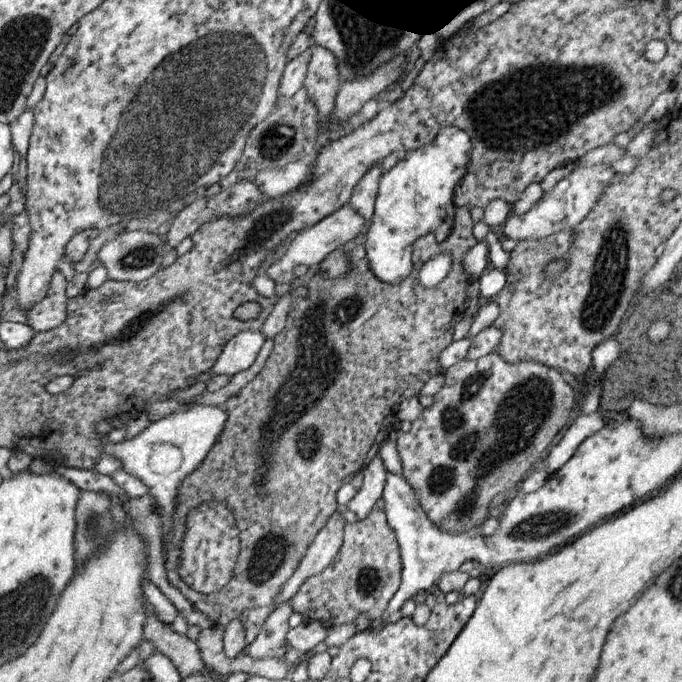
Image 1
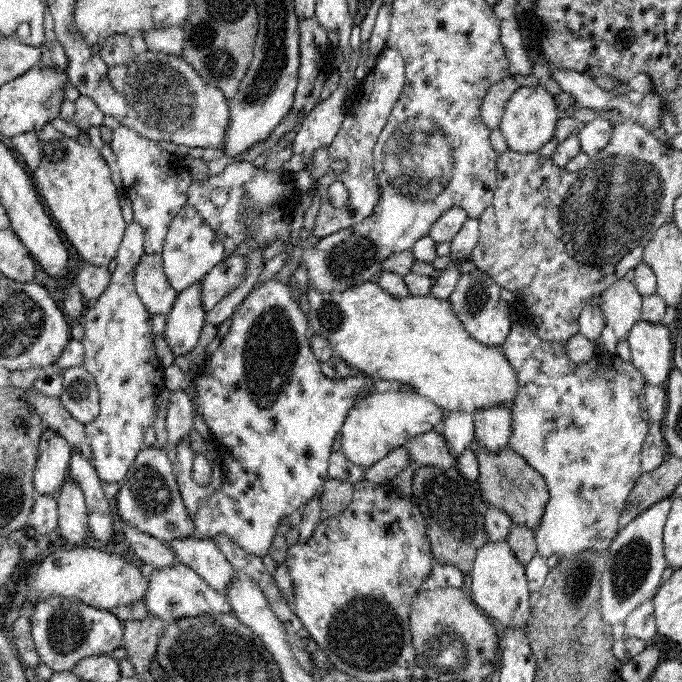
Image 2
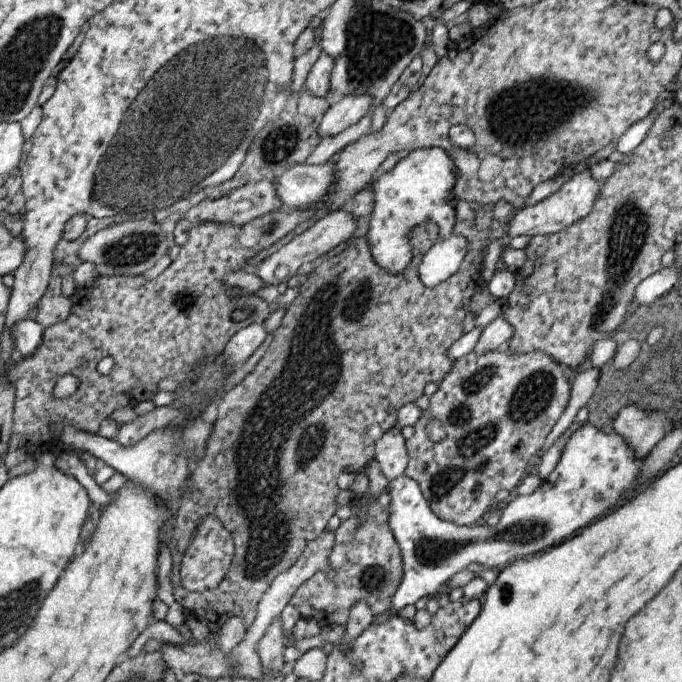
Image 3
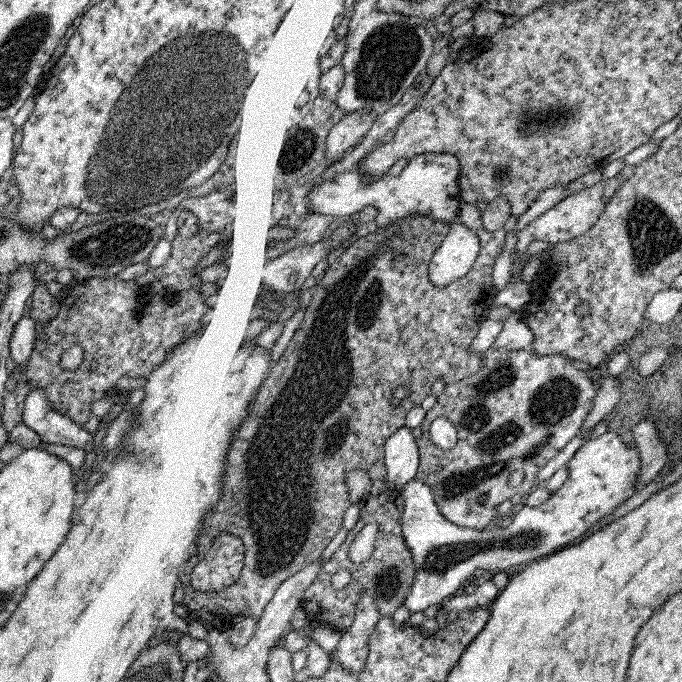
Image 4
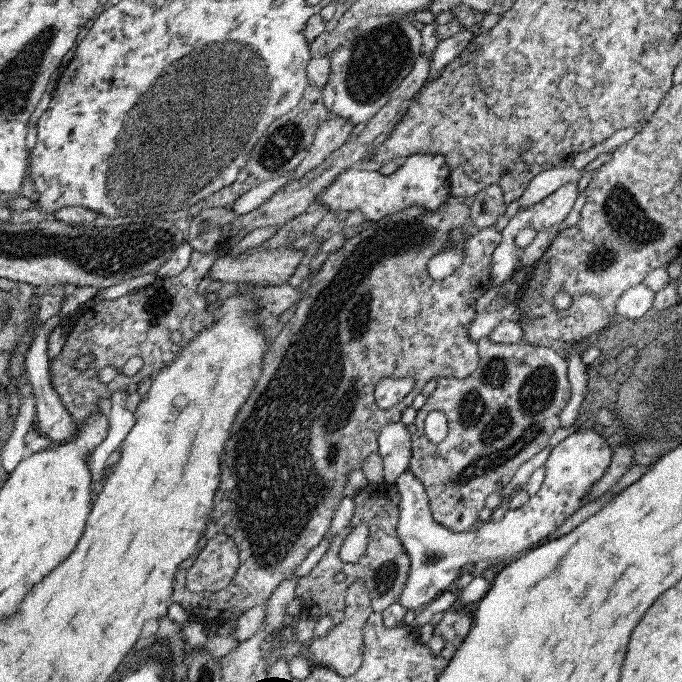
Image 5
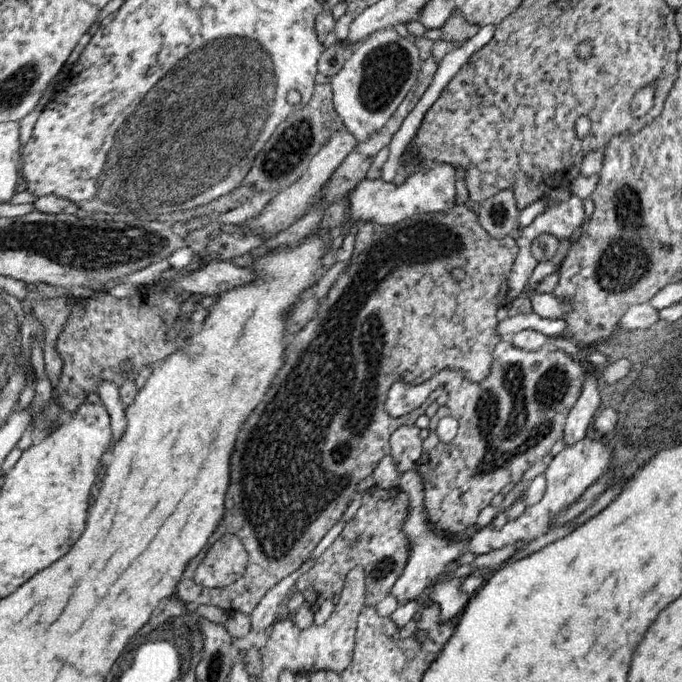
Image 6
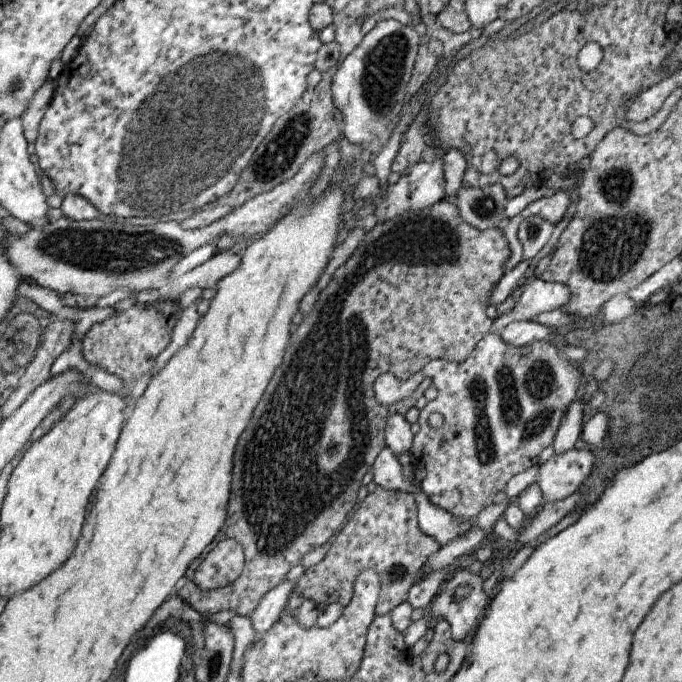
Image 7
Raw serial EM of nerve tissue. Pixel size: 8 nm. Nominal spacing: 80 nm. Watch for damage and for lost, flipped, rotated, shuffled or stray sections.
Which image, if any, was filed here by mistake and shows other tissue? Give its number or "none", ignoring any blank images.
2

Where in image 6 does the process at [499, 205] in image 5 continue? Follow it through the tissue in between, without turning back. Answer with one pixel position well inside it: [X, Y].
[498, 216]

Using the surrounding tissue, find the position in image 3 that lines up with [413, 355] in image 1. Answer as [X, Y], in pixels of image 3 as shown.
[415, 354]

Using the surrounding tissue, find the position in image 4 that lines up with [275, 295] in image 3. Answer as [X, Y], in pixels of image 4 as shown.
[287, 300]

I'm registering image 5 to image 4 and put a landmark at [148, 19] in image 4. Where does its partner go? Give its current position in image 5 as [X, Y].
[165, 25]

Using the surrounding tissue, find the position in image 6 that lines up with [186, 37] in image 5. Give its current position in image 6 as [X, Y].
[195, 29]

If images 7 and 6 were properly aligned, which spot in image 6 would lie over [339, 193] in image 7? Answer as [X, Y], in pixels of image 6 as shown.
[348, 200]

